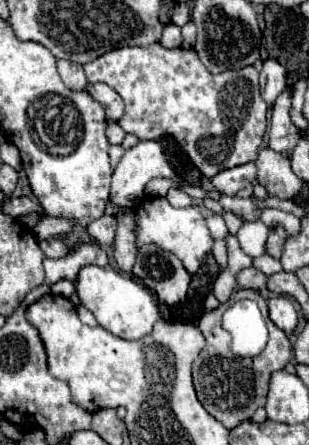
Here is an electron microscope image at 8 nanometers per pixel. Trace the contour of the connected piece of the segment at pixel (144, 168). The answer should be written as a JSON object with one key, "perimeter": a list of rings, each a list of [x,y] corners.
{"perimeter":[[[139,141],[125,151],[119,165],[113,171],[111,203],[117,207],[133,207],[141,201],[141,191],[153,177],[169,177],[183,183],[184,180],[167,163],[167,157],[157,141]]]}

